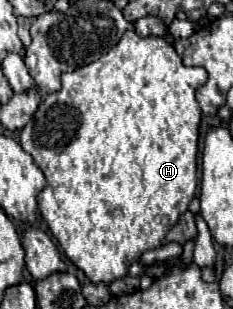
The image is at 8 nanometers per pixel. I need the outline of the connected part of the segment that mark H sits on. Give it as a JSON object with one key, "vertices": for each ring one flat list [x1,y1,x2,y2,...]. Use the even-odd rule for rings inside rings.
{"vertices":[[126,32,122,40,110,48,100,60,86,64,82,68,76,68,74,72,66,72,62,76,62,88,58,92,52,92,44,96,42,104,38,106,32,120,22,128,20,132,20,146,34,158,36,166,46,176,46,188,38,194,38,212,46,220,52,236,58,240,60,248,64,250,66,258,86,274,86,278,92,284,106,284,110,286,112,280,120,280,128,276,130,264,138,262,144,252,162,248,166,244,166,232,178,222,182,212,188,210,188,204,192,202,198,178,196,178,196,154,198,154,198,124,200,124,200,106,194,98,194,92,198,86,206,82,206,70,204,68,186,68,176,54,176,50,164,42,164,38,142,38,136,32]]}

